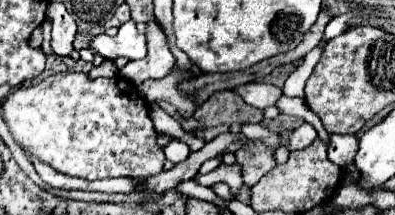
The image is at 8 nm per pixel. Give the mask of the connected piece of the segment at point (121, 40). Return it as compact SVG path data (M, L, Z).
M130 20L120 26L114 38L100 34L92 40L92 46L106 58L114 60L118 56L126 56L128 60L138 60L146 56L146 36L136 30L136 22Z

